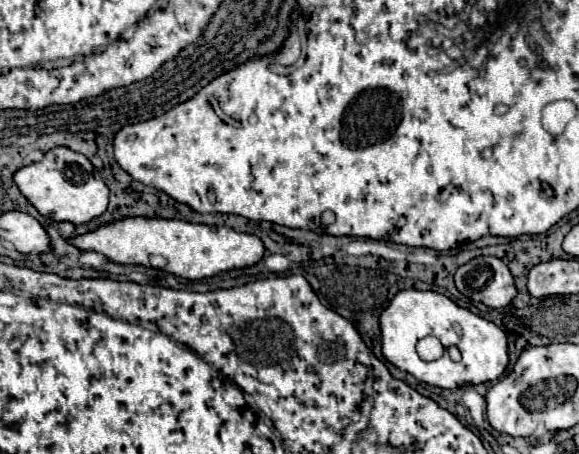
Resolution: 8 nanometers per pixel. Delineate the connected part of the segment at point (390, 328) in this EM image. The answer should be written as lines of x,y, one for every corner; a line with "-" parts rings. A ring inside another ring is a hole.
400,290
380,314
382,332
382,354
396,368
410,372
416,380
440,388
458,388
466,384
480,384
486,380
496,380
504,374
508,366
508,342
506,334
494,324
466,308
456,306
444,294
434,290
-
434,334
444,344
456,344
462,352
460,362
452,362
446,354
434,362
420,360
416,352
416,342
424,336

